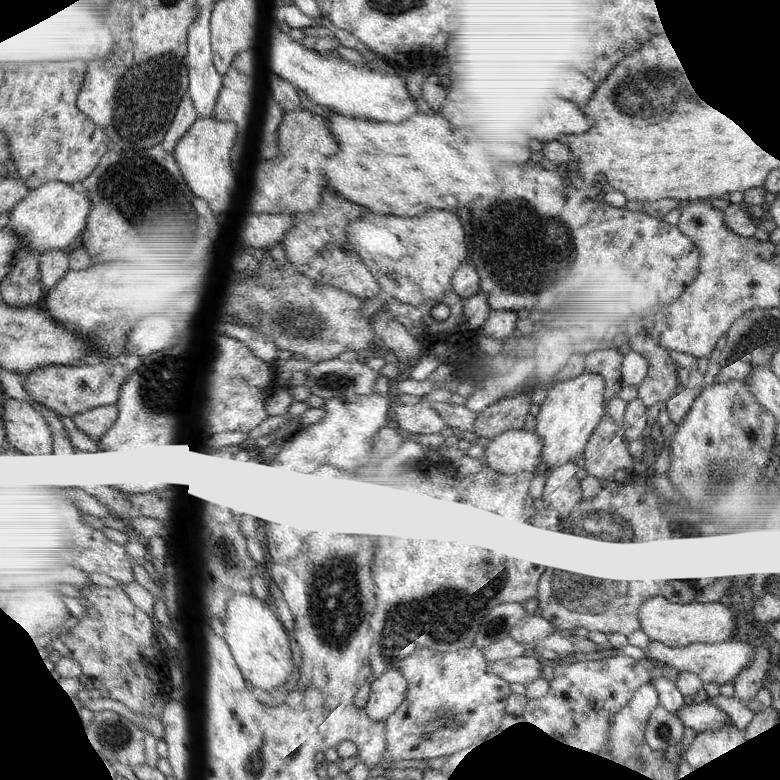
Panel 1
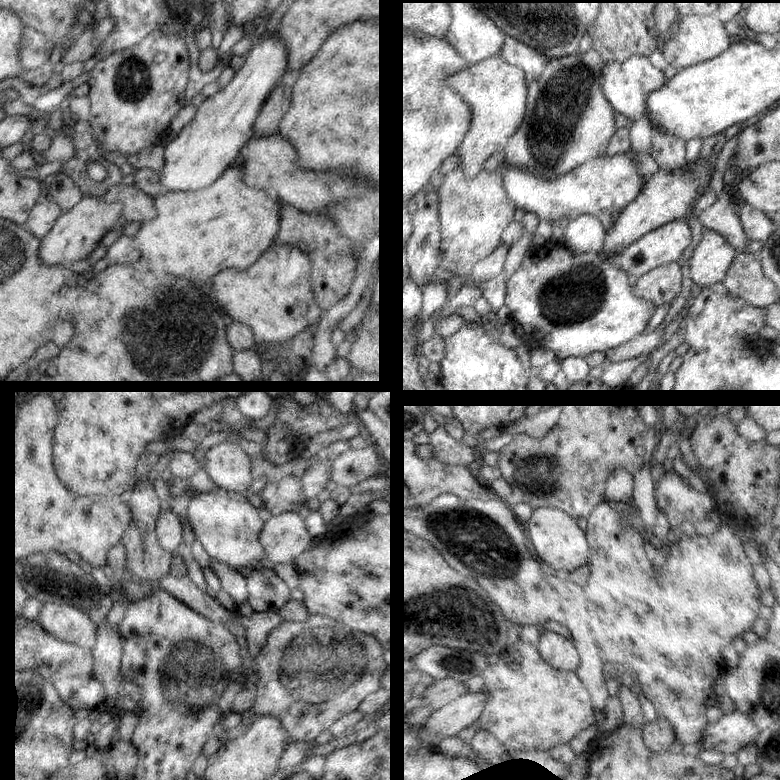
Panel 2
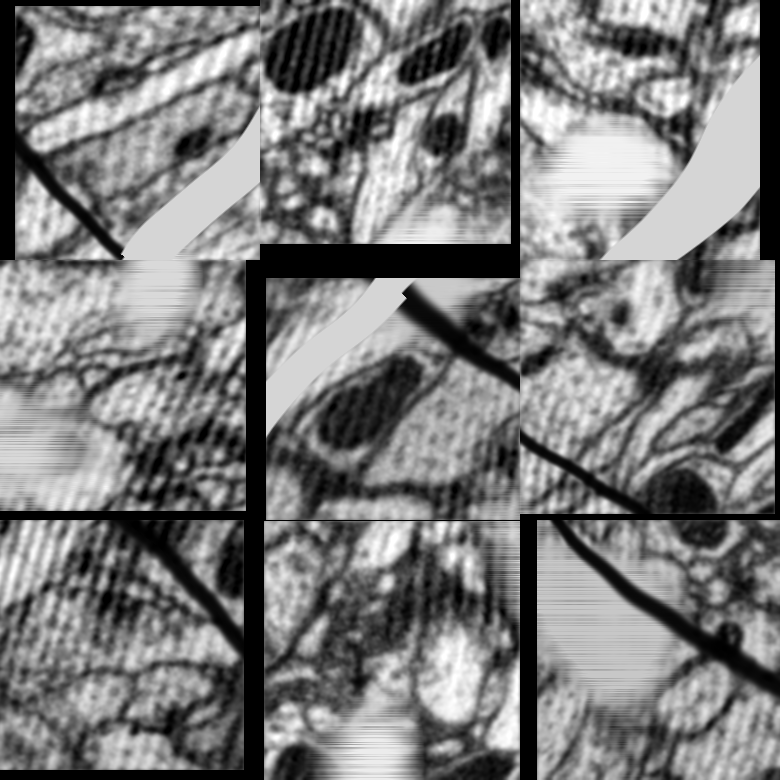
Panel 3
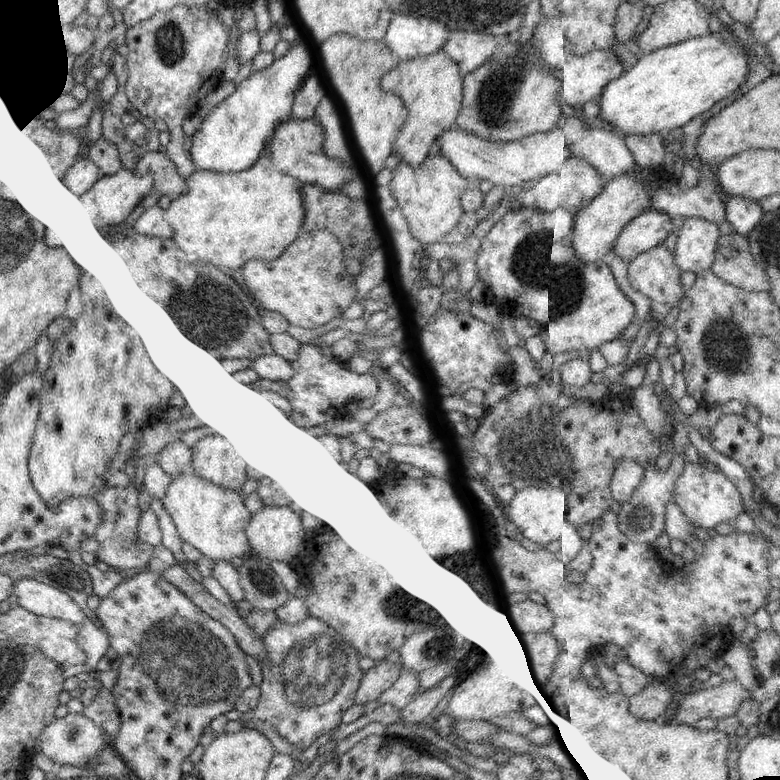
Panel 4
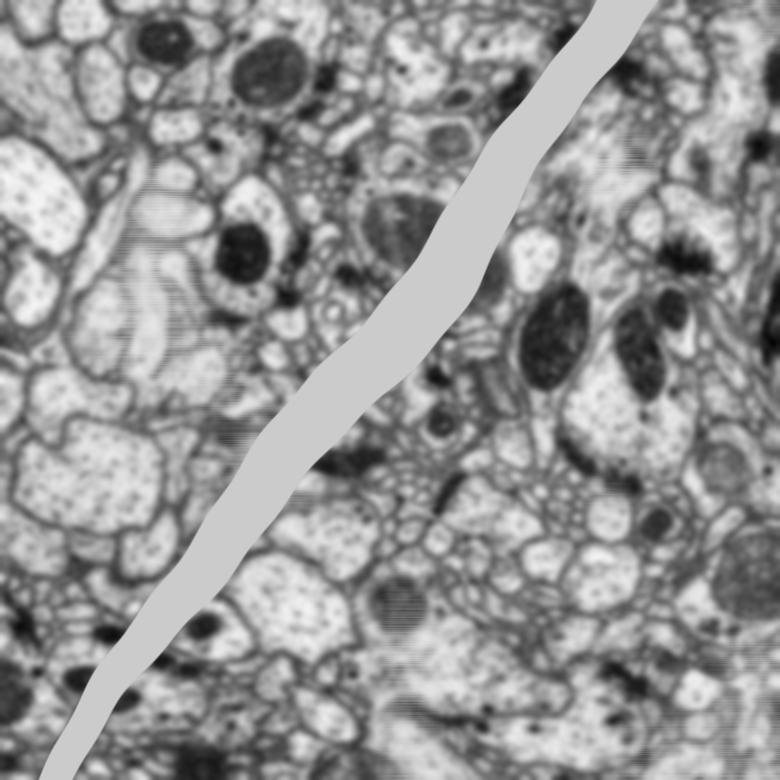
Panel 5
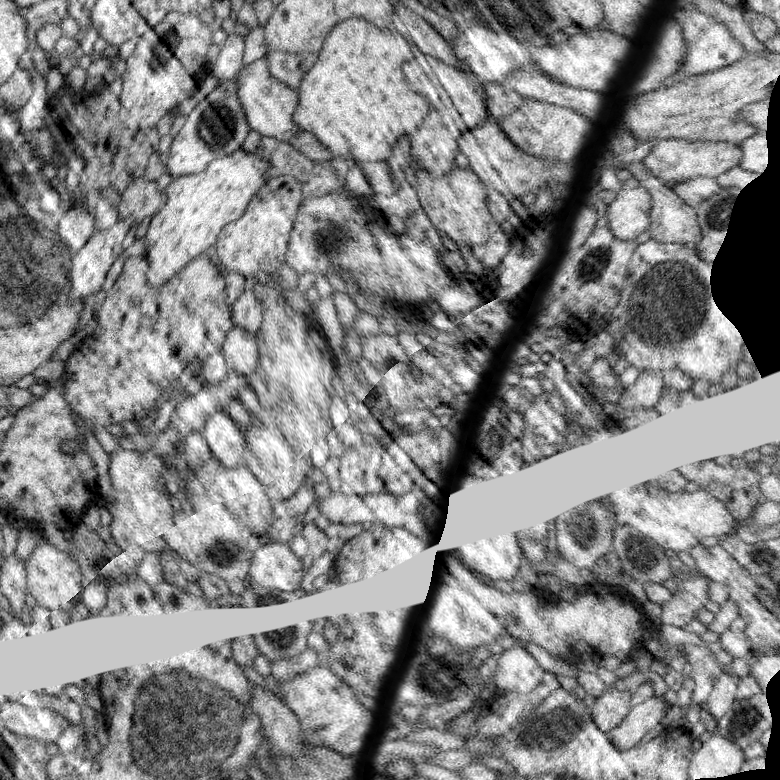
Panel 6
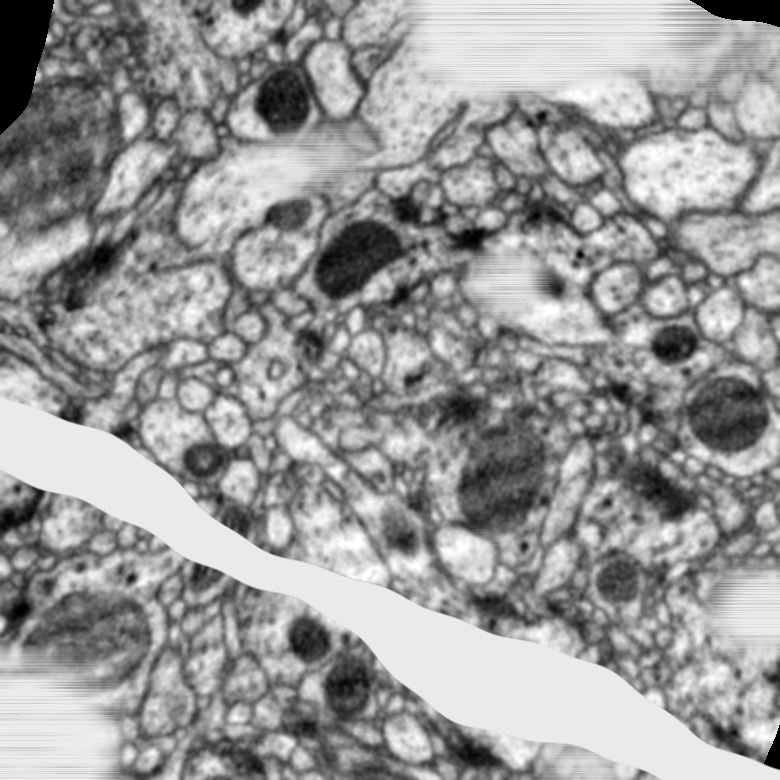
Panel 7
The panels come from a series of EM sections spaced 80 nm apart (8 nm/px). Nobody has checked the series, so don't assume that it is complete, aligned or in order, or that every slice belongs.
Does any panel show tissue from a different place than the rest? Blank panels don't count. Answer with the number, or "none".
3

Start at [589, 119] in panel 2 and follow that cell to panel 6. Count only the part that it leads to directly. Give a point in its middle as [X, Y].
[549, 131]

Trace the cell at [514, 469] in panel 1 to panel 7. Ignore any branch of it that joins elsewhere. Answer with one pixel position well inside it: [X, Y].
[240, 483]

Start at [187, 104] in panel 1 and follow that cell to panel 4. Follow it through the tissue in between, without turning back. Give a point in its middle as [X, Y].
[472, 50]

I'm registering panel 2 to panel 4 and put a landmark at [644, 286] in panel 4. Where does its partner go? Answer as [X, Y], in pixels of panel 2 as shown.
[652, 295]

